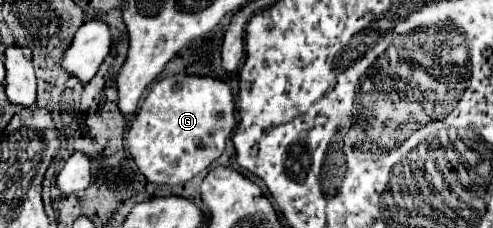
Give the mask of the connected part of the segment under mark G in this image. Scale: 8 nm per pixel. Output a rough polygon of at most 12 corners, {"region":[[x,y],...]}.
{"region":[[156,81],[128,129],[150,183],[180,185],[236,127],[232,87]]}

